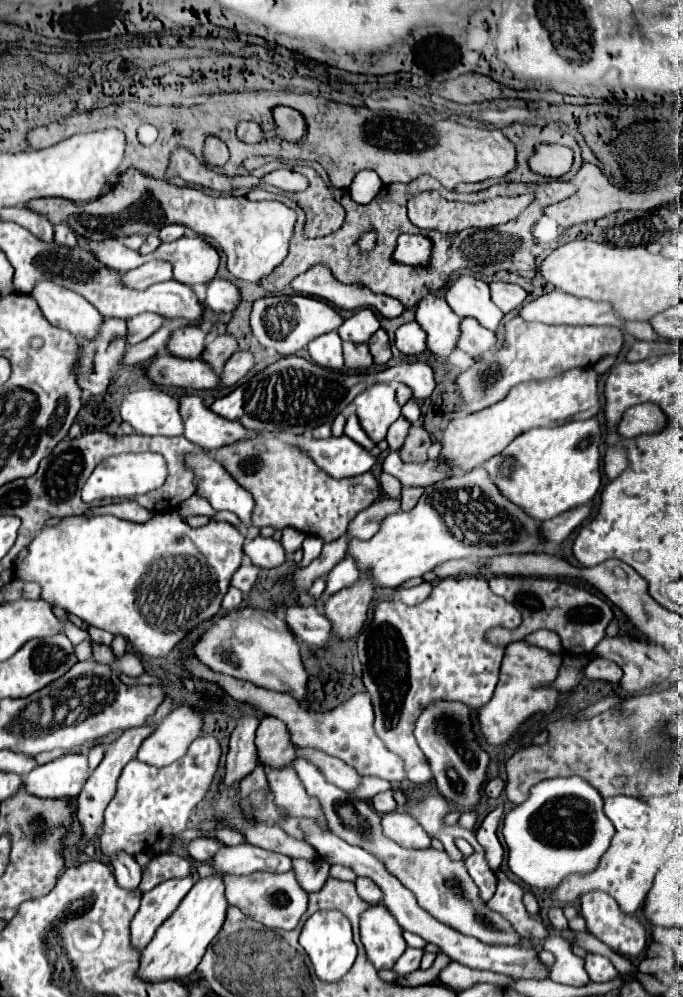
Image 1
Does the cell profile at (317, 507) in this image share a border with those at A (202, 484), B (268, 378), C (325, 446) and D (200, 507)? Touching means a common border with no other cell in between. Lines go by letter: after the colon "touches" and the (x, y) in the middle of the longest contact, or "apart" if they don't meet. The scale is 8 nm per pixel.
A: touches (237, 482)
B: touches (271, 433)
C: touches (319, 465)
D: apart

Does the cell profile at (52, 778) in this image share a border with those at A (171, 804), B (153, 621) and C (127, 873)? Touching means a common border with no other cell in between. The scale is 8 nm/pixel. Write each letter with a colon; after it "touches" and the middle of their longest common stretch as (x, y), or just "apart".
A: apart
B: apart
C: apart

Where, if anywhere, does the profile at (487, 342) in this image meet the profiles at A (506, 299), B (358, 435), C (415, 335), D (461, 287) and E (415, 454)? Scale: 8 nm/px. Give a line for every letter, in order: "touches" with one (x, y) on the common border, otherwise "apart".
A: apart
B: apart
C: apart
D: touches (479, 323)
E: apart

